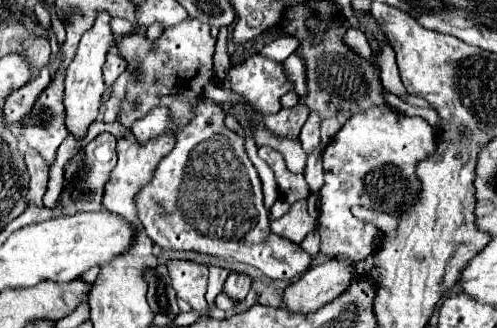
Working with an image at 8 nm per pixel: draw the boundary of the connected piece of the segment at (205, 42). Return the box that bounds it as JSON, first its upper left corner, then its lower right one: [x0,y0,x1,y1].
[118,18,216,128]

